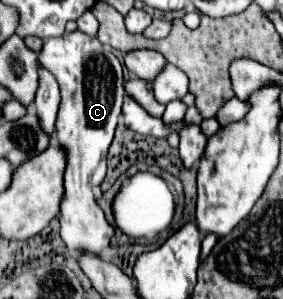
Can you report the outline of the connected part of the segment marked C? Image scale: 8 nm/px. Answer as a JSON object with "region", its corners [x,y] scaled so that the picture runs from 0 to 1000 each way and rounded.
{"region":[[[283,100],[233,107],[205,127],[170,127],[134,201],[198,254],[219,308],[198,462],[240,508],[240,562],[226,582],[233,649],[212,689],[212,789],[254,849],[353,856],[353,843],[389,823],[403,756],[375,742],[367,709],[332,669],[325,629],[360,615],[375,589],[382,488],[403,462],[403,428],[445,321],[431,221],[403,181],[367,174],[346,127]]]}

